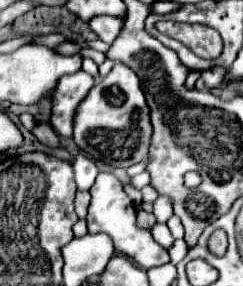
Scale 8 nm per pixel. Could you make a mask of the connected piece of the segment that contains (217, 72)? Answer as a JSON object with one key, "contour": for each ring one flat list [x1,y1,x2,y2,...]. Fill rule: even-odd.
{"contour":[[214,67,214,69,208,69,208,71,202,71,202,79,208,87,220,87,222,79,224,79,224,69]]}

